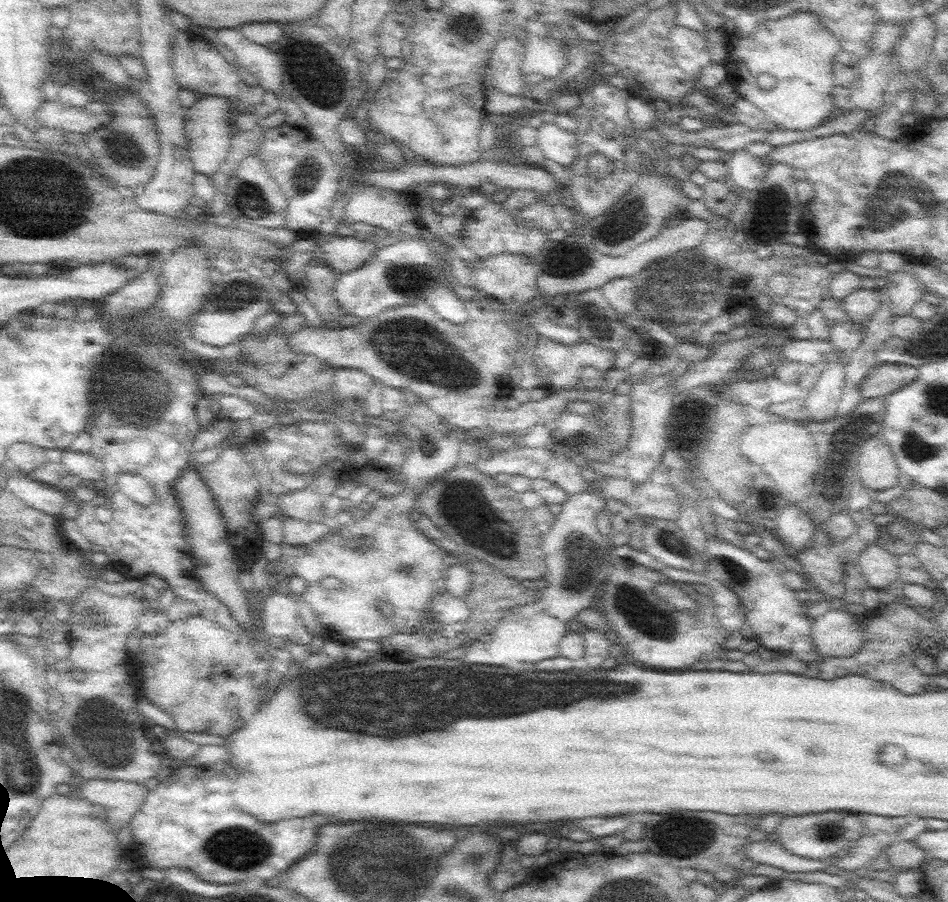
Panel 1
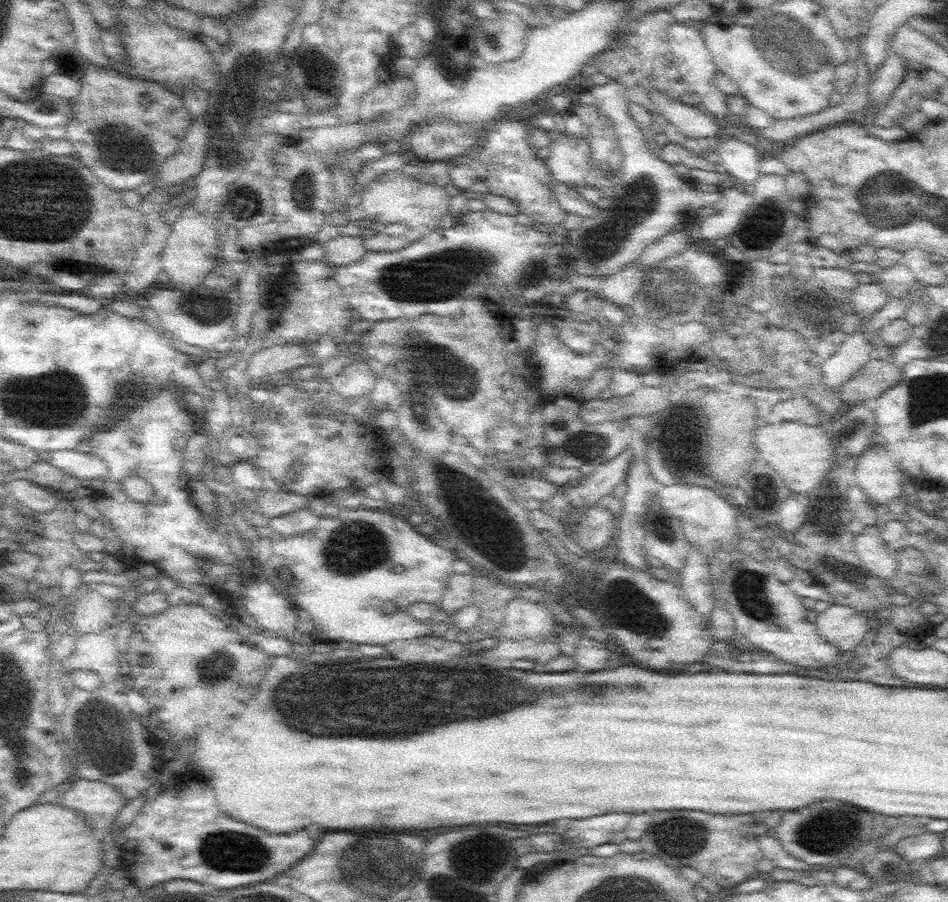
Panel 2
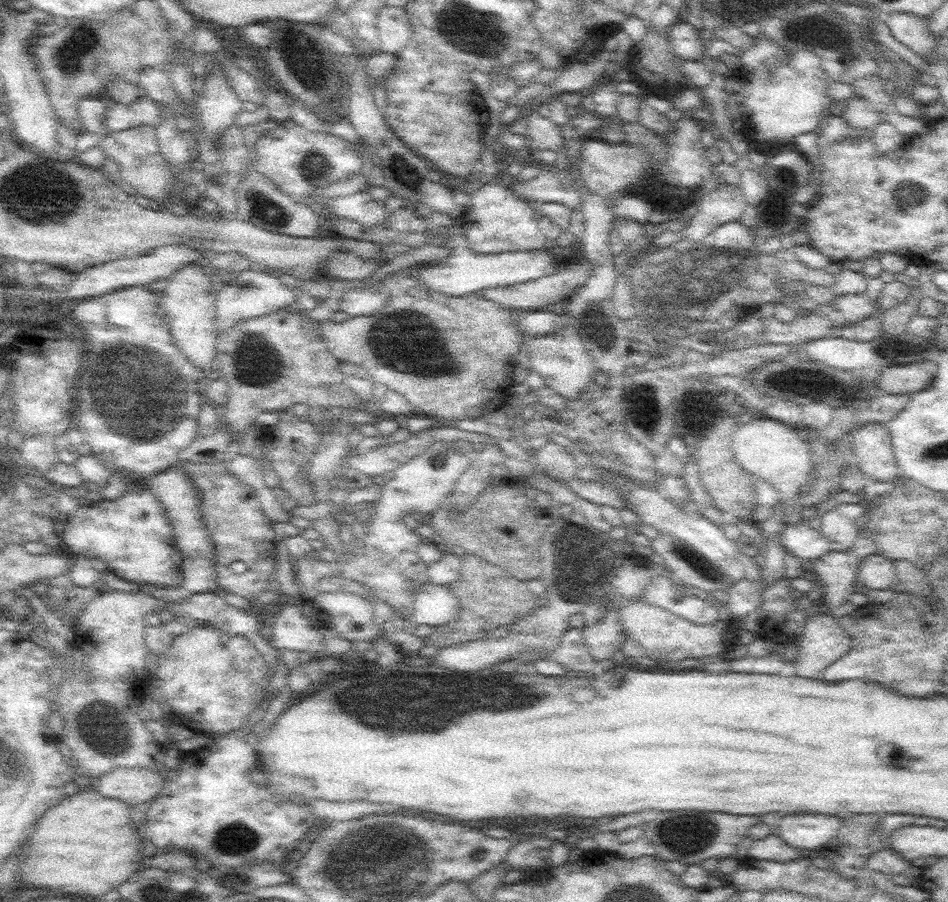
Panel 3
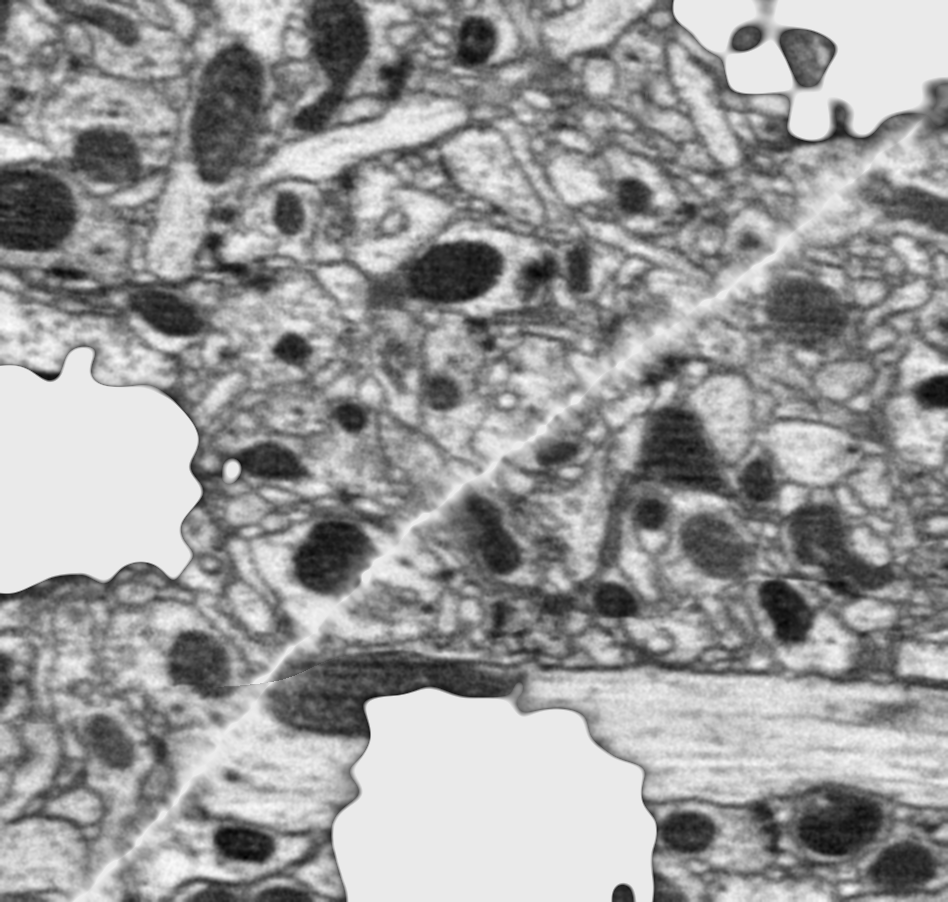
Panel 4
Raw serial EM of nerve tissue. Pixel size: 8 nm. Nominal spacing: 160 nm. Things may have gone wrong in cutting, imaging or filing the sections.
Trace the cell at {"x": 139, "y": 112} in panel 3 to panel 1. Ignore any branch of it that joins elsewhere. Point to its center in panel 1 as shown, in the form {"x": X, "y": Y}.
{"x": 97, "y": 114}

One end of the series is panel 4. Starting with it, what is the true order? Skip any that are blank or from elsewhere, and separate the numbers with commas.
4, 2, 1, 3

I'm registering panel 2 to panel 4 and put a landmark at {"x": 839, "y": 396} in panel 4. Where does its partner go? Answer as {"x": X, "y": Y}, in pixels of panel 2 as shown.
{"x": 845, "y": 398}

